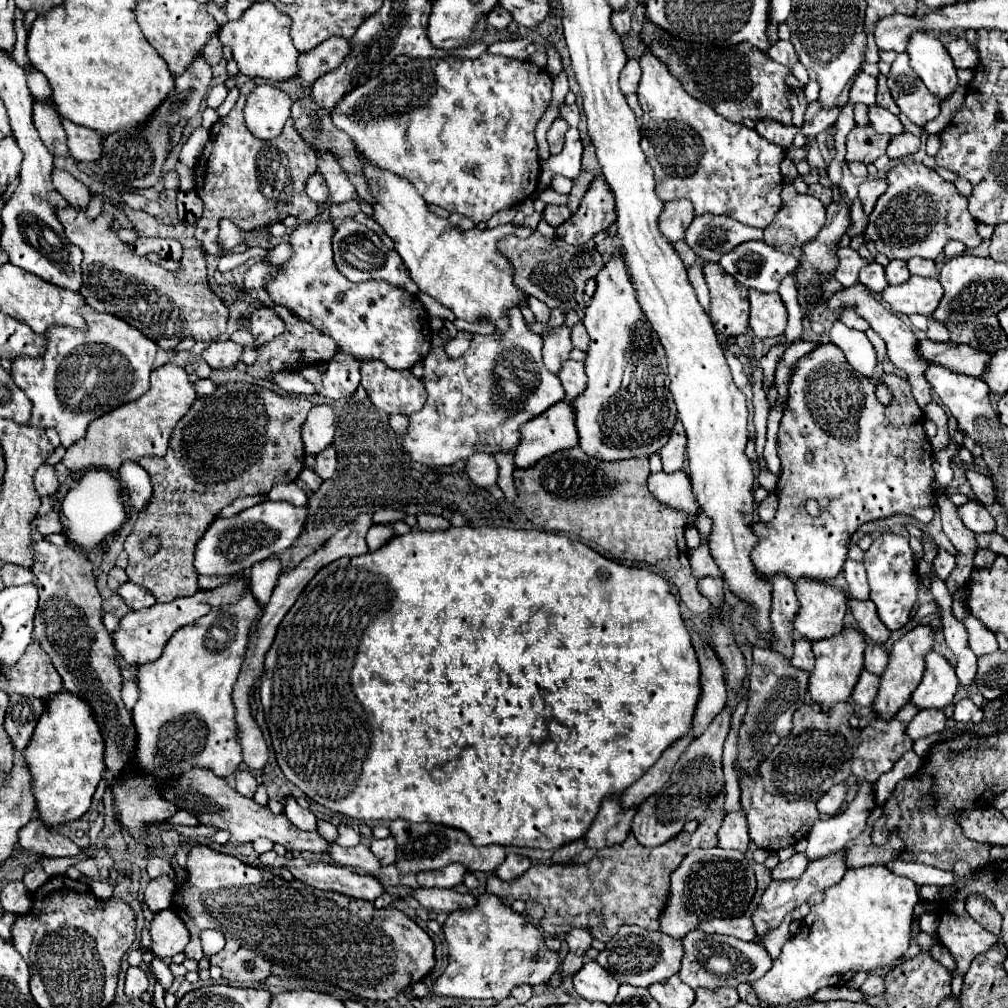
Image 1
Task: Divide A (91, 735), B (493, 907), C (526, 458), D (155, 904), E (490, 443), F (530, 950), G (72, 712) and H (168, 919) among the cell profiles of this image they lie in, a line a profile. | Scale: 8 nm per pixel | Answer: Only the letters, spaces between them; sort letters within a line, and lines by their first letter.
A G
B F
C
D
E
H

